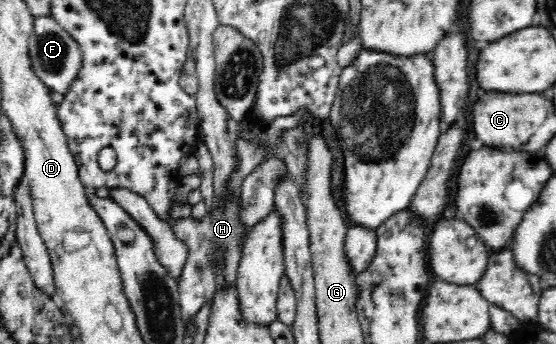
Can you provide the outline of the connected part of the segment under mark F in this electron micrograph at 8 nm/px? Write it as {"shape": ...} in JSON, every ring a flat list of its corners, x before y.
{"shape":[[52,16,35,18,34,32,29,37,28,48,30,49,30,59,32,59,32,64,37,75,41,76,42,81,54,92,63,95,66,92,70,92,74,80,80,74,83,62,82,49,80,49,78,42]]}

